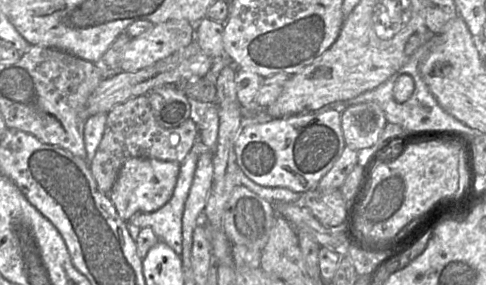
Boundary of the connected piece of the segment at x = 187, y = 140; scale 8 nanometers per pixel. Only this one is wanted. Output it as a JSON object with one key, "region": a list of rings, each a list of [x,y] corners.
{"region":[[[147,95],[133,97],[107,112],[106,125],[96,154],[89,162],[91,173],[101,192],[110,193],[122,165],[130,158],[146,157],[181,163],[191,151],[198,127],[188,119],[174,128],[163,128],[152,113]]]}

